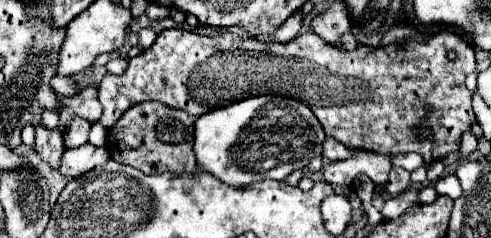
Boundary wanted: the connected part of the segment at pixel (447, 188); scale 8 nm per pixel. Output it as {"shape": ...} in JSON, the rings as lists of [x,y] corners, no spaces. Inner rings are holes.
{"shape":[[[446,175],[446,177],[438,179],[434,187],[436,187],[436,191],[438,191],[440,195],[448,195],[448,197],[454,199],[454,201],[462,195],[462,187],[460,187],[456,175]]]}

